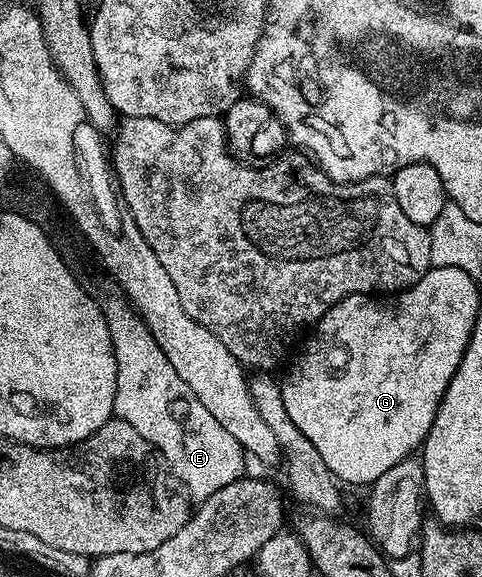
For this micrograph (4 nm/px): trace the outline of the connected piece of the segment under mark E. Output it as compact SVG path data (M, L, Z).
M106 297L101 298L100 304L116 355L114 417L132 423L132 427L158 450L165 464L174 468L174 477L187 489L185 492L191 502L206 501L208 495L216 495L220 487L228 487L228 483L243 476L247 454L243 453L240 443L216 423L204 403L192 395L192 387L176 375L172 363L168 363L168 355L160 351L156 339L152 339L148 327L130 302Z

